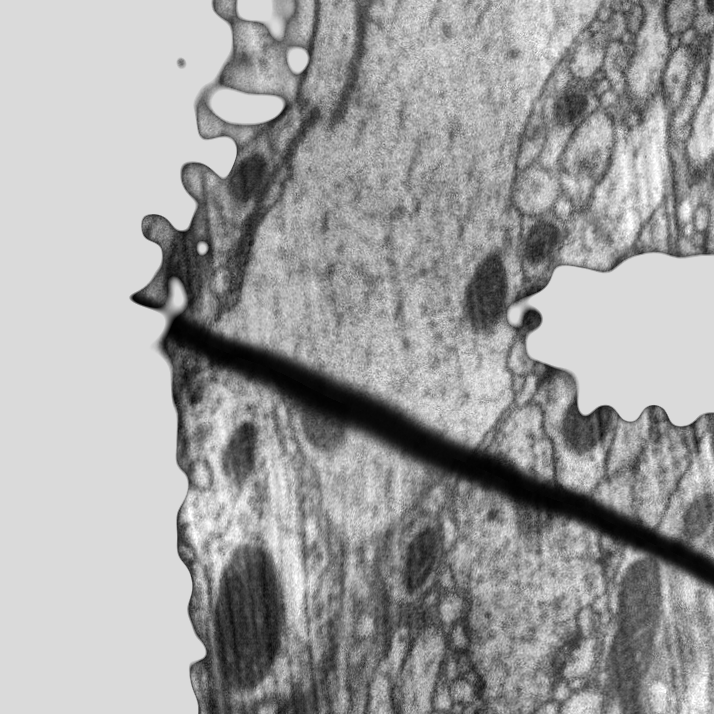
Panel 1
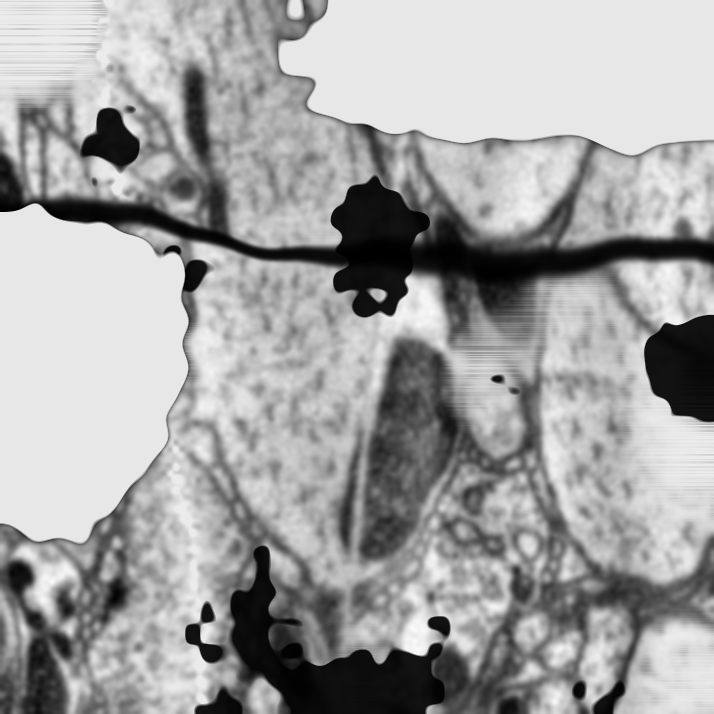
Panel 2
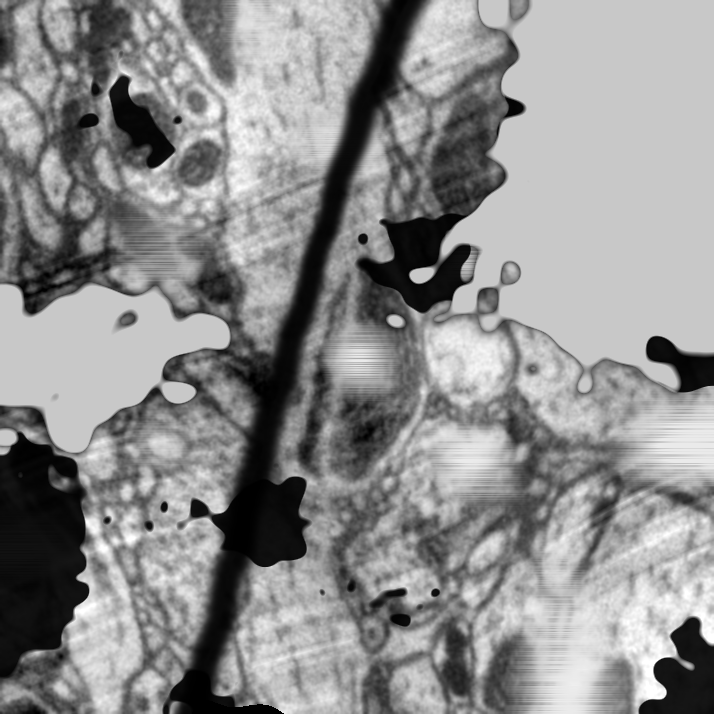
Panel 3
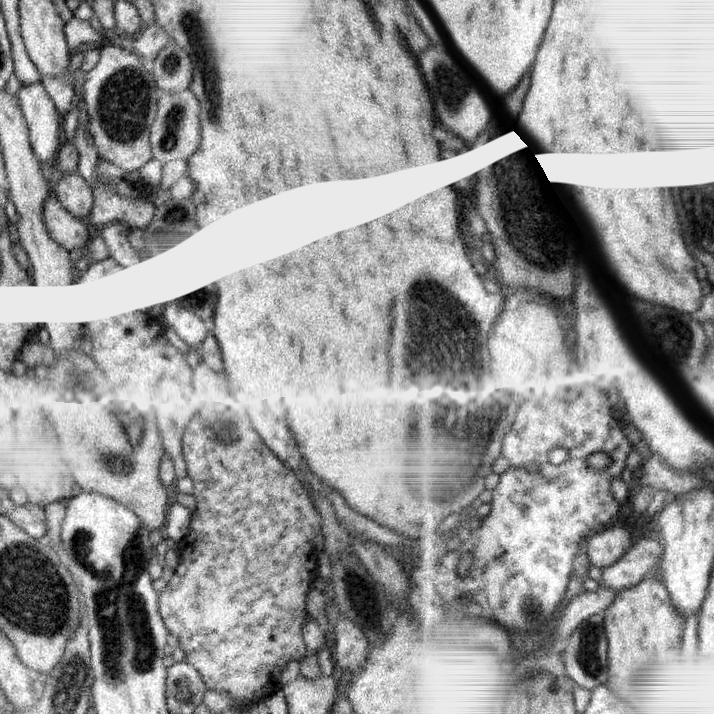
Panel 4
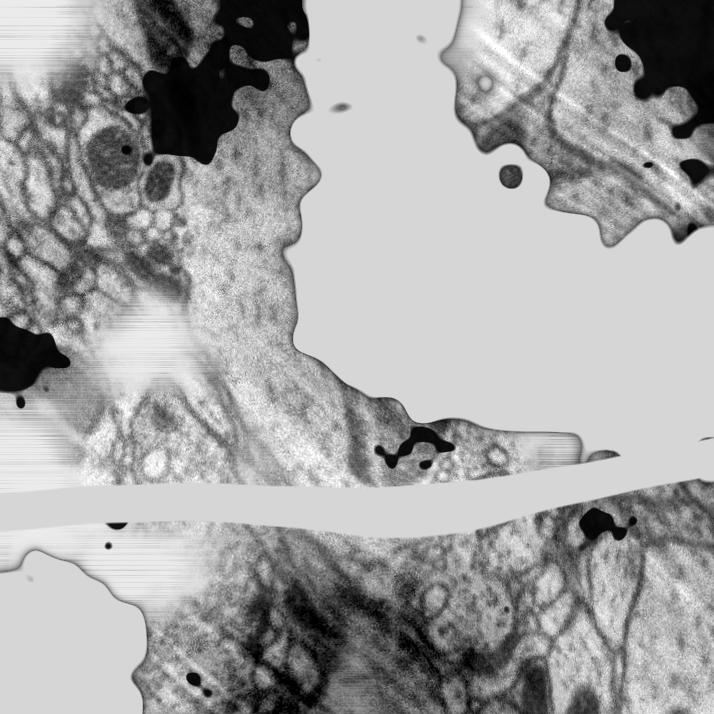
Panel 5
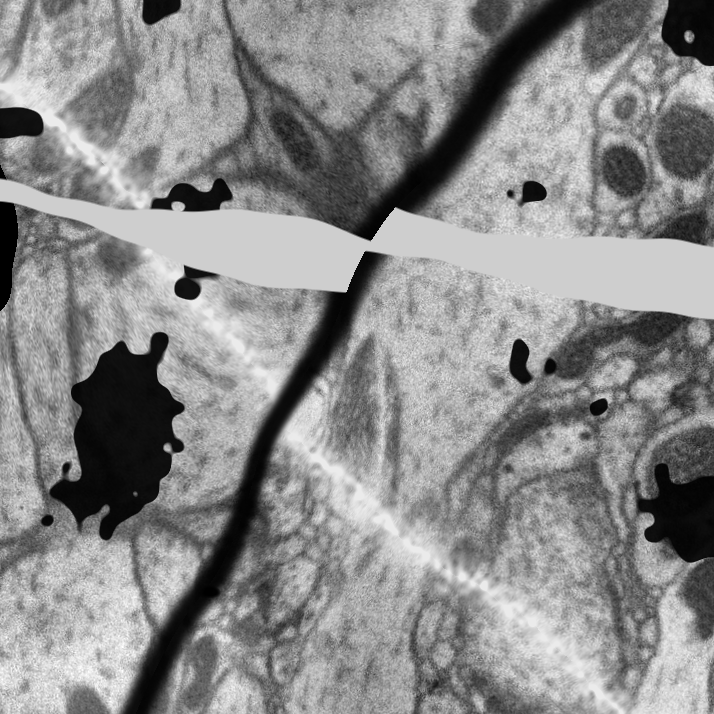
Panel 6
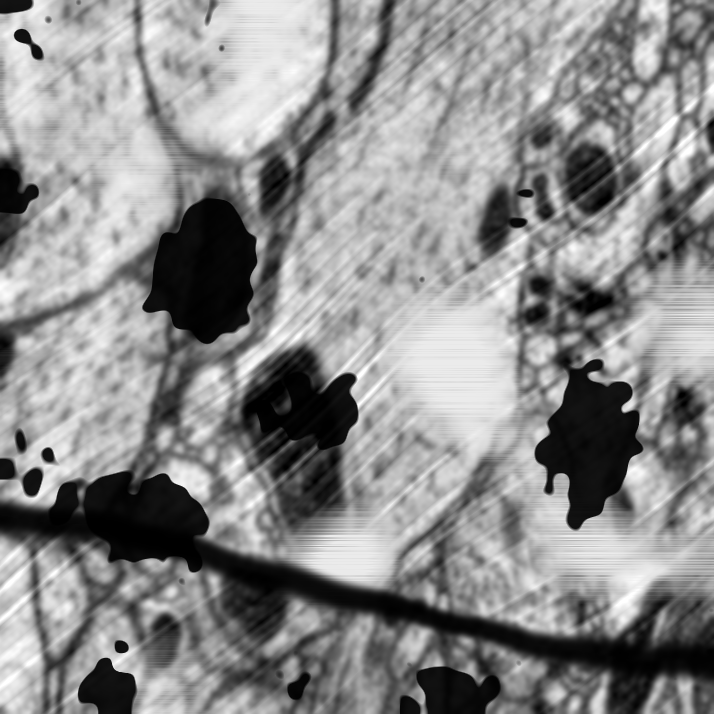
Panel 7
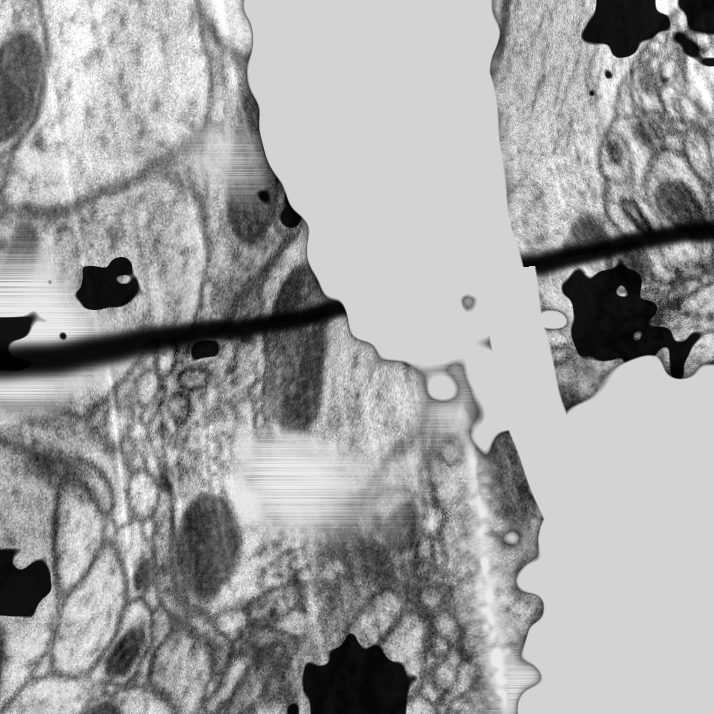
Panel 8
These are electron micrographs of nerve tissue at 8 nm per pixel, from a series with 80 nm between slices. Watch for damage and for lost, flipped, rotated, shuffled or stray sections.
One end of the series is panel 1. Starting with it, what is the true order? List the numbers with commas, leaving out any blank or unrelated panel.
1, 8, 7, 2, 4, 5, 3, 6

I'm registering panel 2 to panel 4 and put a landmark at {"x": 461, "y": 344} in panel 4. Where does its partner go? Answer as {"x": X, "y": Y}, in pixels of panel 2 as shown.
{"x": 430, "y": 394}

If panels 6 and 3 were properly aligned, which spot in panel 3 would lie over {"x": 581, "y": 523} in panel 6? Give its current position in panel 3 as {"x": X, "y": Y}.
{"x": 173, "y": 442}

